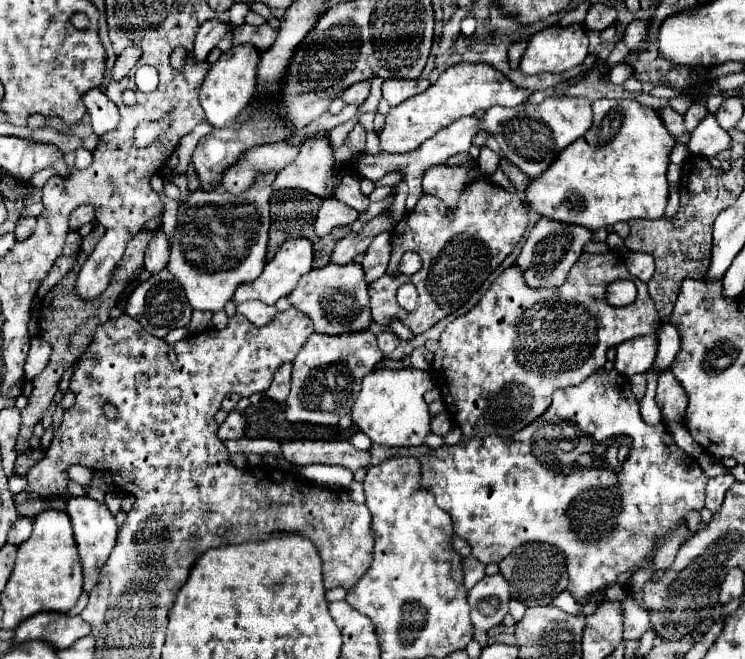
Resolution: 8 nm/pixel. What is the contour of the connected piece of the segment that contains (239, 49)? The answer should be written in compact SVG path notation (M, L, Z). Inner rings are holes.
M237 44L231 46L227 52L221 54L221 58L211 64L207 78L201 86L201 106L205 110L205 120L215 128L225 128L235 120L235 116L251 102L255 84L257 84L257 64L259 64L261 52L257 52L251 44Z

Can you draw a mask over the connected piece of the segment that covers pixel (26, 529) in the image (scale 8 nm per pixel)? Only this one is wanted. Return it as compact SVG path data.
M19 516L17 522L11 526L11 532L9 532L9 536L7 536L7 544L19 546L21 542L25 542L25 540L29 538L29 534L31 534L31 526L33 526L31 518Z

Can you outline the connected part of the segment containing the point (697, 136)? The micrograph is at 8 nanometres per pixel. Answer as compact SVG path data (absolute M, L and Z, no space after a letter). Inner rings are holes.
M707 116L693 132L687 148L693 154L701 154L707 158L713 158L721 152L721 148L727 148L727 132L719 128L715 116Z

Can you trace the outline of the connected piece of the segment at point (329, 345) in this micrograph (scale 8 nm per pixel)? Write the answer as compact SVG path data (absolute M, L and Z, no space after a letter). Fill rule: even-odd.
M371 330L345 332L339 336L323 336L315 332L293 360L291 394L285 410L287 420L335 426L341 416L351 412L363 378L383 360L385 356L379 352L377 338Z

